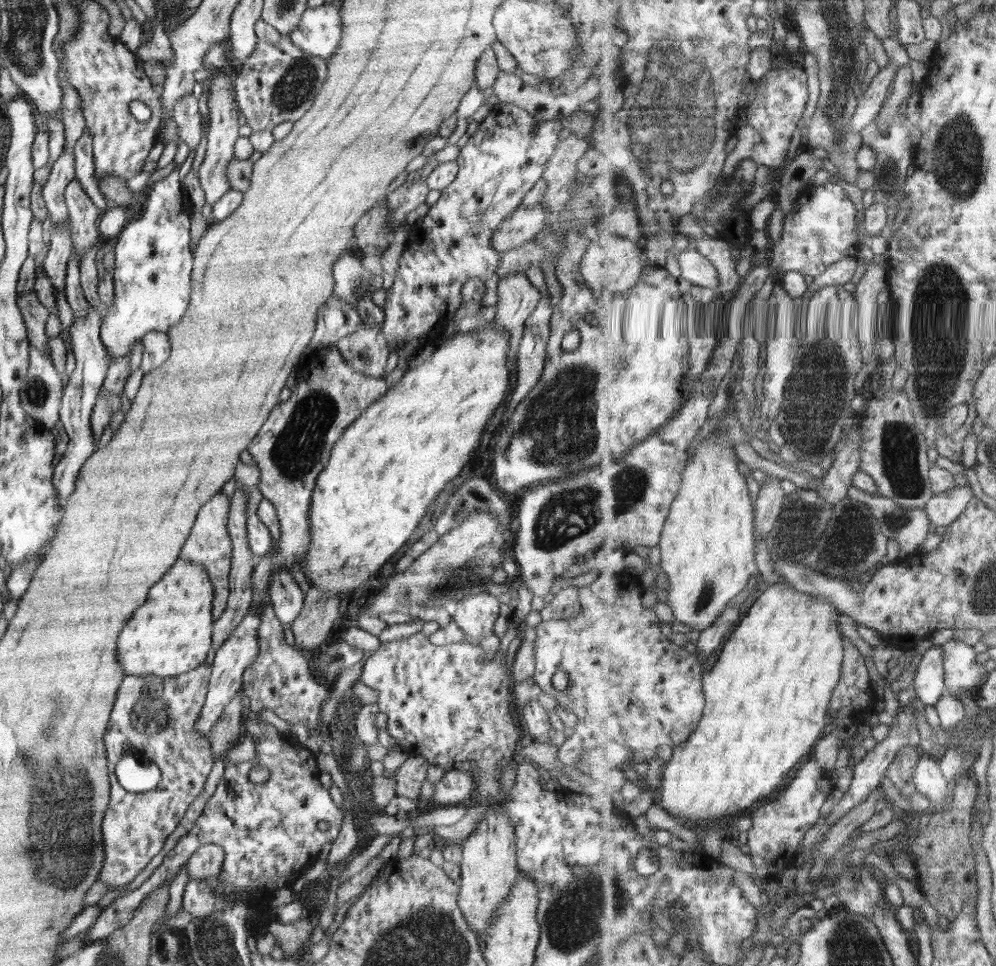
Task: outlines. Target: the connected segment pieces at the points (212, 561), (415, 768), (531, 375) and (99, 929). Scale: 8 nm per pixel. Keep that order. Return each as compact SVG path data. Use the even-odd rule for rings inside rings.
M221 489L200 508L194 526L191 528L191 533L182 549L180 549L179 554L179 558L182 558L182 560L196 562L196 564L204 566L204 570L208 572L208 579L212 582L214 591L212 605L212 618L214 618L214 621L218 620L224 609L226 609L230 594L229 576L233 554L233 546L227 530L230 502L228 495Z
M411 757L406 759L402 766L392 774L384 772L384 775L395 780L398 797L408 797L408 799L420 799L421 783L426 779L426 770L429 762L424 757Z
M541 294L539 304L526 320L523 331L523 338L517 355L518 387L512 394L512 399L505 412L510 419L516 405L520 404L522 397L530 392L541 376L544 361L545 349L549 340L549 323L553 314L552 295Z
M154 870L153 874L133 891L116 897L99 915L84 936L84 947L96 940L105 940L109 934L125 926L132 919L134 909L142 903L142 899L166 883L166 870Z

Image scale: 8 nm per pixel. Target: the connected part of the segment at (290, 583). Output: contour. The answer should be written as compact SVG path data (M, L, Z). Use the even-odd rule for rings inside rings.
M280 567L278 571L272 571L269 591L276 617L283 625L292 624L302 610L305 594L290 575L288 567Z

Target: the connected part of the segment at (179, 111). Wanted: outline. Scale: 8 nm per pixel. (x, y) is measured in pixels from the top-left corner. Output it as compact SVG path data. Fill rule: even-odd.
M192 94L178 99L173 118L178 127L178 133L189 150L196 150L202 138L202 116L199 113L199 101Z

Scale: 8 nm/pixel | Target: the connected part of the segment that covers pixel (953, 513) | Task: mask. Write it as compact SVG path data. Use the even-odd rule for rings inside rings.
M970 483L964 486L956 485L951 491L935 494L928 503L927 511L936 527L949 527L968 510L974 498L976 492Z

